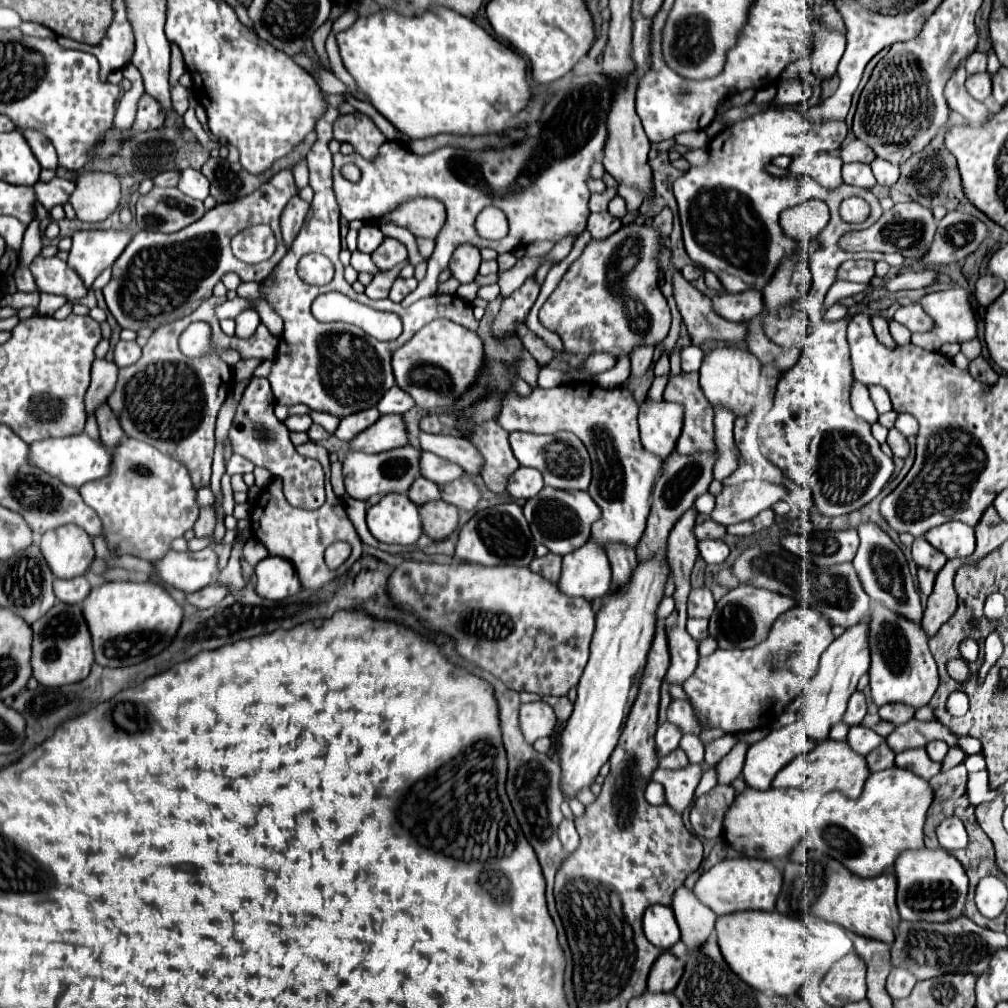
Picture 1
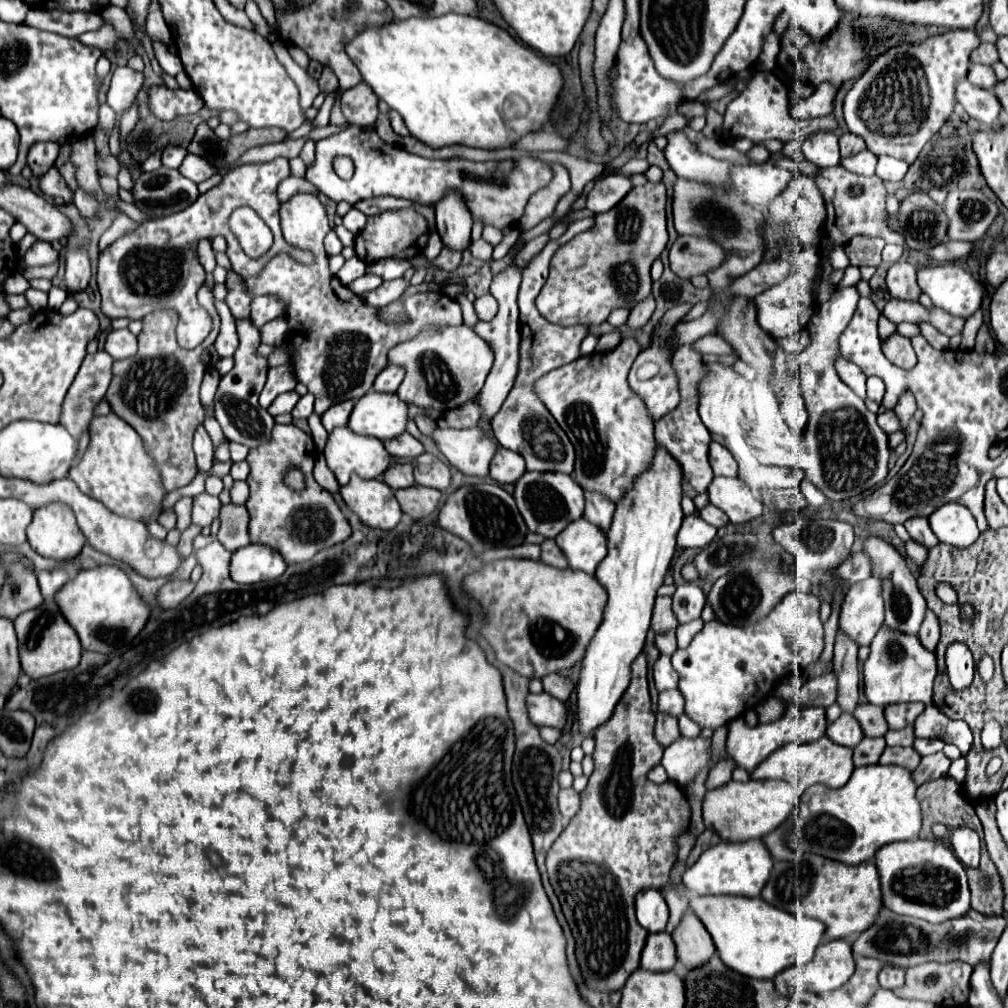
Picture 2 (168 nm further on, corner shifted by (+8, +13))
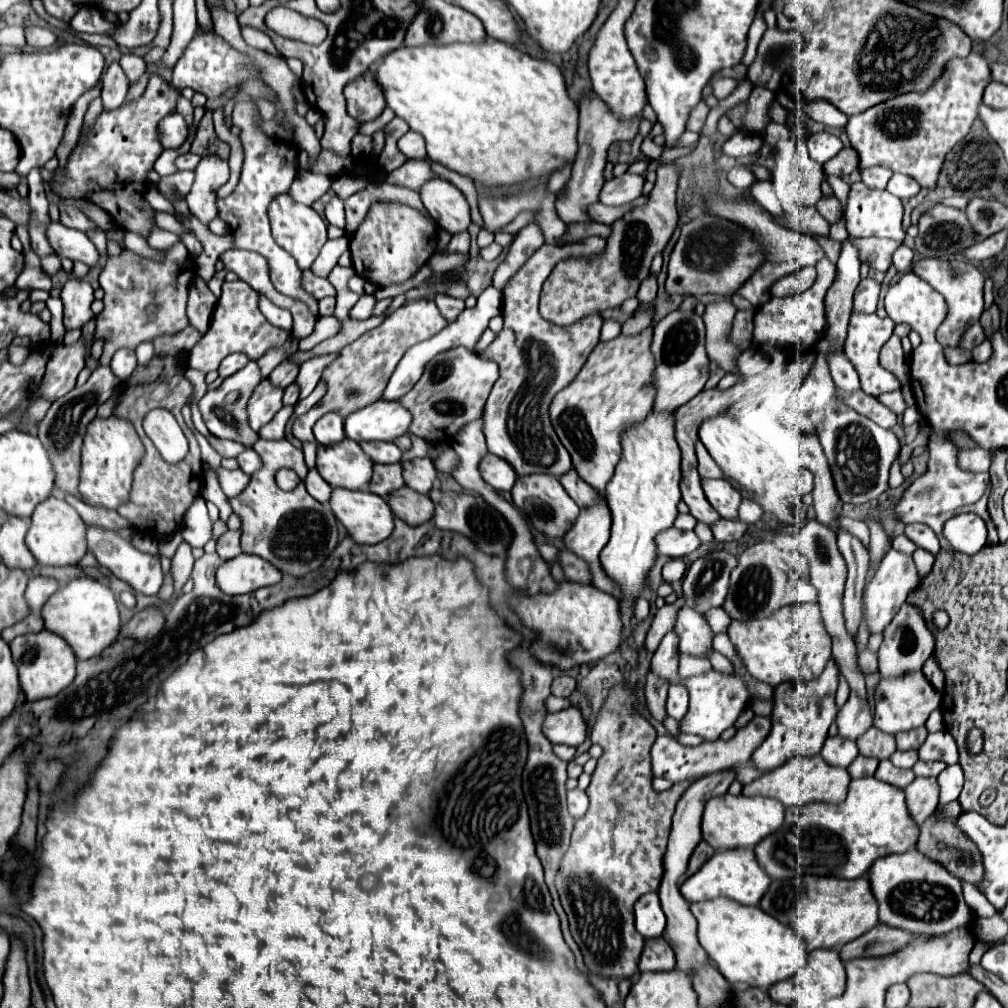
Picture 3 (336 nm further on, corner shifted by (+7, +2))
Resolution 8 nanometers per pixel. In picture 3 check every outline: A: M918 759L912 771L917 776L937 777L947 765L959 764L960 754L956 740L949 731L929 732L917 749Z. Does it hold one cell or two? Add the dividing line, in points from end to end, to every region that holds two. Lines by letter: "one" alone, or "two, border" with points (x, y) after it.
A: two, border (918, 759), (942, 760), (947, 764)

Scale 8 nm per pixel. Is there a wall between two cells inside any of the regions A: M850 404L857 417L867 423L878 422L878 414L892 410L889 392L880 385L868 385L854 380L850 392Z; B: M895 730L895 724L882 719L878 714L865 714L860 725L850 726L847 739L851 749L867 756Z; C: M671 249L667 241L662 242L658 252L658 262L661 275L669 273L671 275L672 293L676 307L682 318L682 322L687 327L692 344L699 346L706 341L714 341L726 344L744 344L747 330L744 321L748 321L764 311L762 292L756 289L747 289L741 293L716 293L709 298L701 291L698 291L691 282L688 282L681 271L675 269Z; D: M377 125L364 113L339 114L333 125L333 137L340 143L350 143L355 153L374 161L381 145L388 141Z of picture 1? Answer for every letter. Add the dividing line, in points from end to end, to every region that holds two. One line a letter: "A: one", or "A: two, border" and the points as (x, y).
A: two, border (868, 386), (868, 394), (878, 413)
B: two, border (860, 724), (874, 730), (885, 738)
C: two, border (710, 298), (712, 308), (716, 314), (726, 320), (743, 323)
D: one

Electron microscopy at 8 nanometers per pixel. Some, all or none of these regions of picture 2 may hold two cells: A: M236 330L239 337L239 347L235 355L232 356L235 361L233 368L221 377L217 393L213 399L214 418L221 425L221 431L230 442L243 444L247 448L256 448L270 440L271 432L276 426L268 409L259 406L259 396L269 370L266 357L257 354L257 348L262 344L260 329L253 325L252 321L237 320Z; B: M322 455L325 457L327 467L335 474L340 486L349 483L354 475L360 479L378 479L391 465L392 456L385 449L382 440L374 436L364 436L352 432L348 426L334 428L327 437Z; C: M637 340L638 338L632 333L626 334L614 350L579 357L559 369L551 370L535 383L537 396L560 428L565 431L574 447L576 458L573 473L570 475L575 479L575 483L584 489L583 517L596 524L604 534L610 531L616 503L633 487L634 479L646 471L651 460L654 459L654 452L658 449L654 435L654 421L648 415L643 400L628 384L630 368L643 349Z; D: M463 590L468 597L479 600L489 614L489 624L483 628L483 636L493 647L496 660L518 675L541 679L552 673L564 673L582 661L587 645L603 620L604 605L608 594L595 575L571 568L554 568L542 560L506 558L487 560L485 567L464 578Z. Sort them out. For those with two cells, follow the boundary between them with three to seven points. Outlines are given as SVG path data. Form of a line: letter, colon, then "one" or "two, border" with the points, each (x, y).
A: one
B: one
C: two, border (584, 491), (597, 491), (615, 503)
D: one

